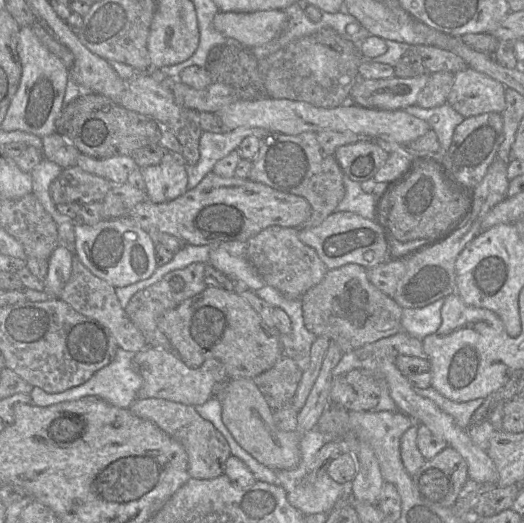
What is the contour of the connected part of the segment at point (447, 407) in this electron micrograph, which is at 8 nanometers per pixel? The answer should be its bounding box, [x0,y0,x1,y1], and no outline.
[413,387,485,429]

